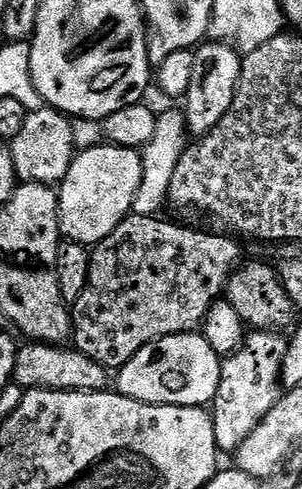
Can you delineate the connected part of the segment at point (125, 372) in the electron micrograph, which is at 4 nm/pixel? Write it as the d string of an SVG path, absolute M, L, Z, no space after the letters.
M204 334L168 335L135 353L117 372L116 390L140 403L158 403L160 407L205 407L212 404L221 380L222 356L207 345Z

